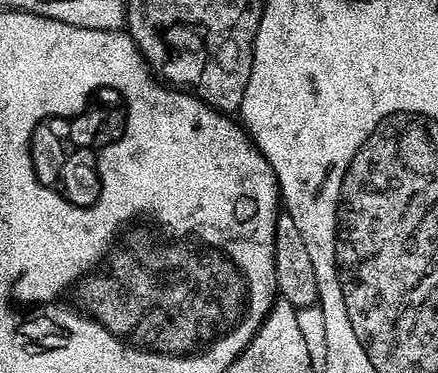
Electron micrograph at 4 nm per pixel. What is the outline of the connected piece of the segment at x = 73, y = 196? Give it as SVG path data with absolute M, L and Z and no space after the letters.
M95 85L95 89L87 89L87 97L83 97L83 105L79 109L71 109L71 113L43 113L43 117L35 117L35 125L31 125L31 133L27 133L27 165L29 163L29 139L37 127L47 127L53 137L77 137L99 113L105 113L105 133L97 133L97 143L61 153L63 169L51 183L41 181L33 169L31 177L35 177L35 185L43 189L43 193L51 193L51 197L59 197L67 209L79 209L79 213L87 213L87 209L95 209L99 201L103 201L103 153L107 146L115 149L123 137L127 137L127 129L131 129L131 97L127 97L127 89L119 89L119 85Z

